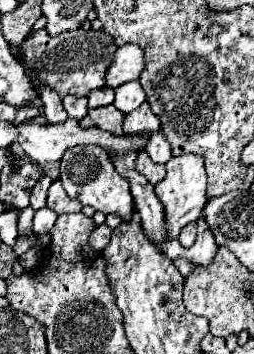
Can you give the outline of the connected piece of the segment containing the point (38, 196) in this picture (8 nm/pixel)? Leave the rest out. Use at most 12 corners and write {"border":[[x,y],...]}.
{"border":[[42,176],[32,188],[30,206],[35,211],[46,204],[52,180]]}

